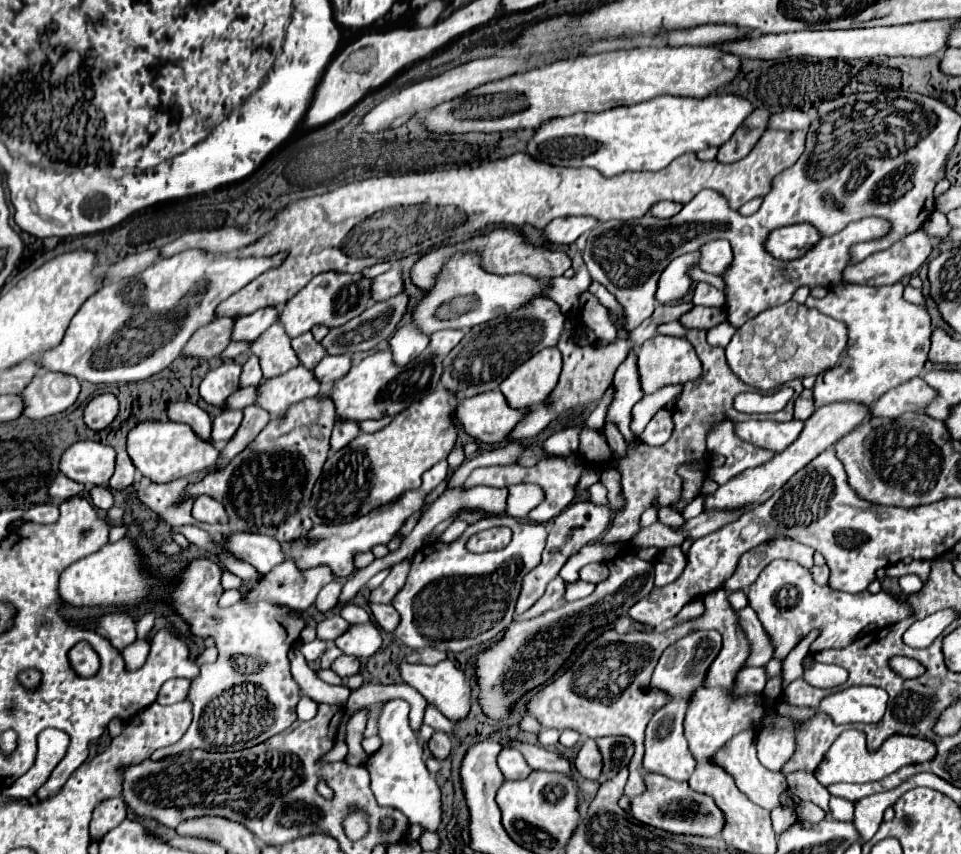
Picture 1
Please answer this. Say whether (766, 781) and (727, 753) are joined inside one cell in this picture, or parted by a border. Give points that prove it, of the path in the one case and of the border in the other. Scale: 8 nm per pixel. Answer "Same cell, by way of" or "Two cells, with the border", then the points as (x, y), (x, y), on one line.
Same cell, by way of (749, 764)

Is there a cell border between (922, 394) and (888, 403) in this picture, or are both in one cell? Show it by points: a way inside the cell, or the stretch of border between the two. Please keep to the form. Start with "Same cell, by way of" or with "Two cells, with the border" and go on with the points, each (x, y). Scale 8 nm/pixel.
Same cell, by way of (888, 397)

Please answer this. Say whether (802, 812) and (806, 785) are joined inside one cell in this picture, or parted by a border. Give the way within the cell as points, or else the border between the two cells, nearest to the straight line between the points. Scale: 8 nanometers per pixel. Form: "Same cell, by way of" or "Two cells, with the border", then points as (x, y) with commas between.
Two cells, with the border (802, 801), (814, 802), (815, 804), (817, 804), (817, 806), (820, 806), (826, 812), (826, 817)

